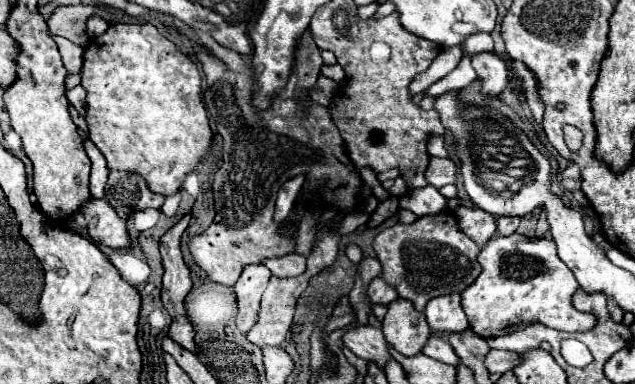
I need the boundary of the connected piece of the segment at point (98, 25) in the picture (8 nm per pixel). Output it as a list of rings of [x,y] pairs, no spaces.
[[[91,16],[89,18],[89,24],[87,24],[87,32],[89,32],[89,38],[95,38],[95,36],[101,36],[107,28],[107,20],[103,16]]]

